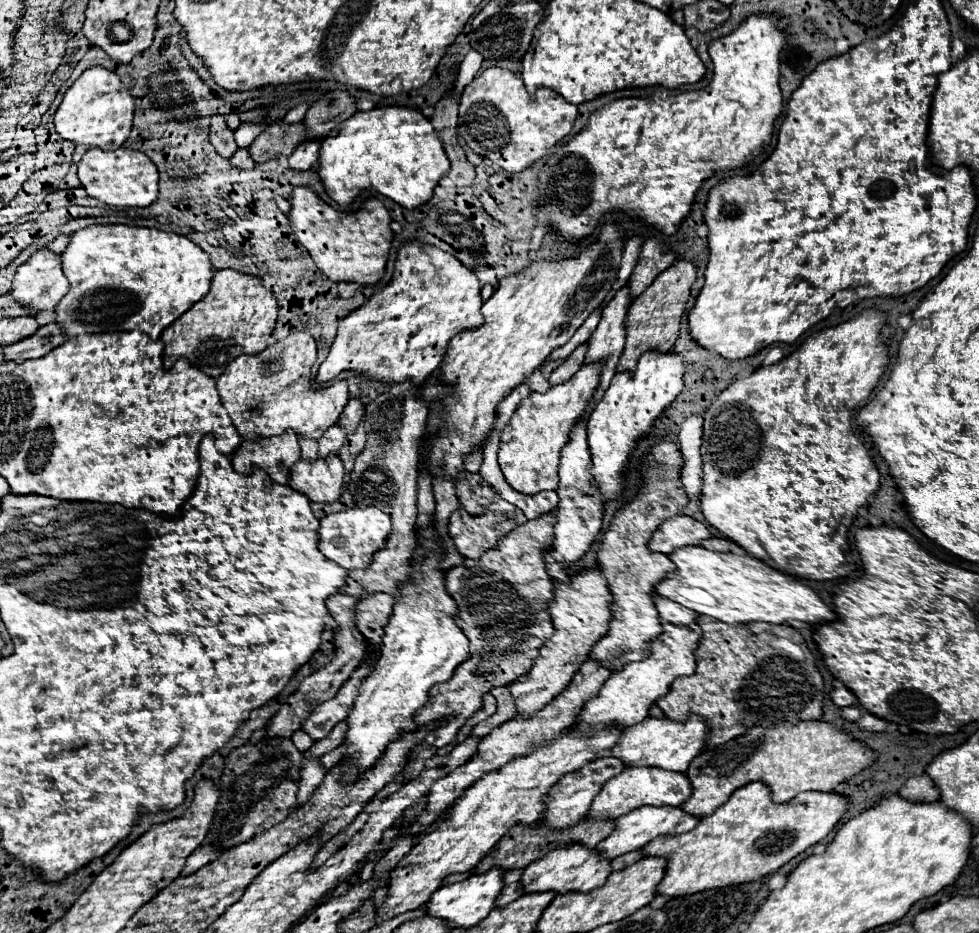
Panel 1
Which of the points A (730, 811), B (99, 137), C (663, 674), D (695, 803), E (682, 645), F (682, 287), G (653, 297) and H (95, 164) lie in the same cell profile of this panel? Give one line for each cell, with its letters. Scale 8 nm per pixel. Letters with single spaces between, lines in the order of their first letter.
A
B
C E
D
F G
H

